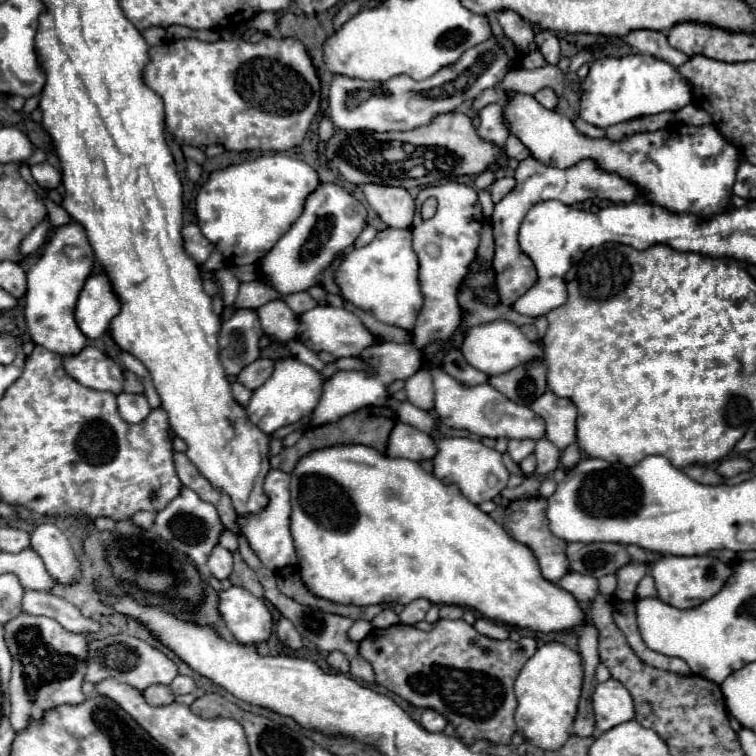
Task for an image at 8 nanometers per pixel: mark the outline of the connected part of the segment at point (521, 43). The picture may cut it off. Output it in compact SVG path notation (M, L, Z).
M503 9L503 11L497 13L497 19L499 19L505 35L509 39L513 39L513 43L517 43L517 49L521 53L529 53L529 51L537 49L537 45L533 41L535 31L533 31L533 27L521 15L517 15L515 11Z

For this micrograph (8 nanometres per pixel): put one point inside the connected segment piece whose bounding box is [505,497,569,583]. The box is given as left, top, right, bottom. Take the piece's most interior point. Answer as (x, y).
(525, 519)

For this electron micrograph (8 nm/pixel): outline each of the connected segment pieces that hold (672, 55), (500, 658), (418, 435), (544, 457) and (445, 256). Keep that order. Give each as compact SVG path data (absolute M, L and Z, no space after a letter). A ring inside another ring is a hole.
M633 31L625 37L625 41L633 47L633 51L637 53L647 53L653 55L657 59L665 59L667 63L673 63L673 67L681 67L683 63L689 61L689 57L673 47L669 47L667 43L667 35L663 31Z
M439 619L431 631L419 631L401 623L387 629L373 629L359 643L359 651L373 665L379 685L415 707L441 711L455 725L457 737L467 745L479 739L509 745L515 733L513 713L517 707L513 683L521 667L537 651L537 643L533 637L495 641L477 633L463 619Z
M397 423L389 435L389 445L387 445L389 457L405 457L421 461L421 459L431 459L433 451L437 451L433 439L407 423Z
M543 437L543 439L537 441L537 447L535 447L535 453L533 453L533 455L535 455L535 459L537 459L537 469L535 469L535 473L537 473L537 475L549 475L551 471L557 469L561 451Z
M447 181L435 187L421 189L421 193L415 199L415 205L417 213L413 219L411 233L413 233L413 251L419 257L419 285L423 293L423 307L413 327L413 345L421 349L425 347L425 343L433 343L433 339L445 339L445 335L451 335L461 323L461 307L457 303L457 291L463 277L467 275L469 263L477 253L483 217L477 191L457 181ZM427 197L437 197L439 205L435 217L423 221L419 209Z

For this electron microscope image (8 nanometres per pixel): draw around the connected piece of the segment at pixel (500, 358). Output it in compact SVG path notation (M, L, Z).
M505 319L469 327L465 331L461 353L471 367L483 371L485 375L501 375L501 373L509 371L509 367L517 367L517 363L521 363L521 359L537 359L537 355L543 357L541 347L537 343L531 343L515 323L505 321Z

